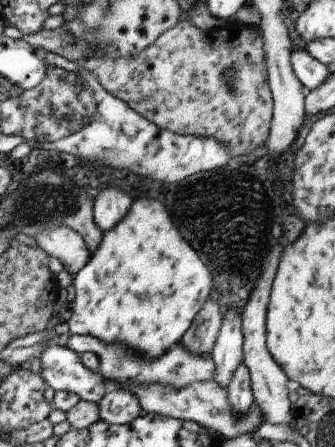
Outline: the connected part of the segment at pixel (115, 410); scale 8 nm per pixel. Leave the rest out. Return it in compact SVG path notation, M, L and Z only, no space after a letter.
M121 388L109 390L99 404L101 419L113 425L132 424L143 409L135 393Z

